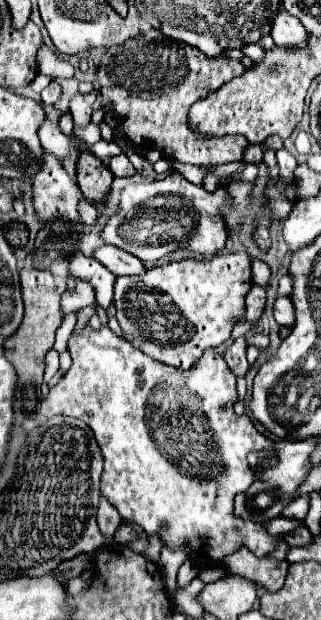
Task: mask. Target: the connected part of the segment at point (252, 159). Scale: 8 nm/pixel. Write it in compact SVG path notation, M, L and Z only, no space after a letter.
M264 140L262 144L252 144L252 146L248 146L248 148L246 148L246 154L244 154L244 160L250 162L250 164L260 164L260 162L262 162L264 148L272 148L272 142L270 142L270 140Z

